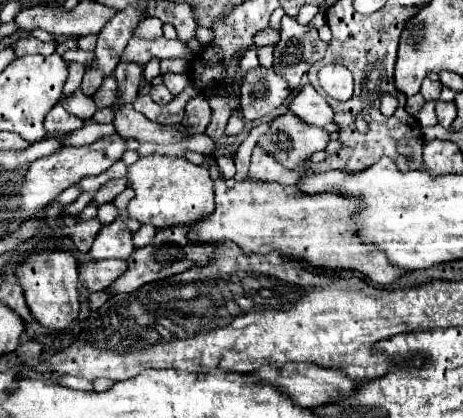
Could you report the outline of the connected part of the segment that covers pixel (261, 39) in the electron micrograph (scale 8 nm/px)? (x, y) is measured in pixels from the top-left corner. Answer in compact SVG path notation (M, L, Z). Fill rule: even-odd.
M269 27L269 31L263 31L263 33L259 33L259 35L255 37L255 45L257 45L257 47L273 45L273 43L277 43L277 39L279 39L279 33Z

